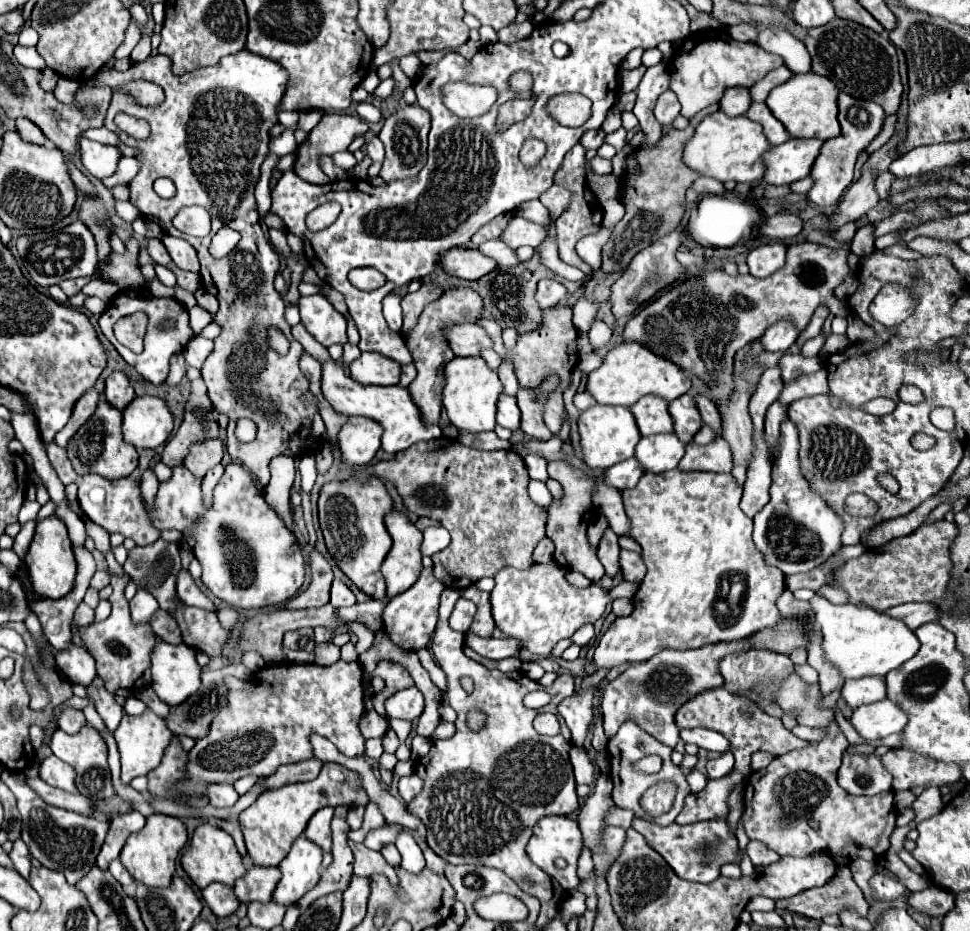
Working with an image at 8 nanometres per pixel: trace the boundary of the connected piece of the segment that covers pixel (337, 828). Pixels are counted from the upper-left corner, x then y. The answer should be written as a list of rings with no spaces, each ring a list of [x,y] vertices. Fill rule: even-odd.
[[[339,805],[335,807],[335,815],[331,821],[331,831],[333,831],[333,863],[321,873],[321,879],[317,887],[313,887],[301,901],[301,907],[309,907],[315,899],[321,895],[333,893],[333,891],[345,891],[351,877],[353,877],[353,853],[347,845],[349,837],[347,833],[351,831],[347,825],[347,811],[349,805]]]

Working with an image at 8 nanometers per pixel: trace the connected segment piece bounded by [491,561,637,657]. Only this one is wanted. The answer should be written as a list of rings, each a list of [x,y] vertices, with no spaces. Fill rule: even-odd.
[[[551,561],[547,565],[533,565],[527,571],[511,567],[501,569],[495,575],[491,605],[495,623],[505,635],[521,639],[531,653],[549,657],[557,641],[571,637],[583,623],[597,621],[605,613],[605,607],[607,603],[611,603],[611,599],[633,597],[635,591],[637,585],[629,581],[621,581],[617,587],[609,591],[605,591],[597,583],[585,589],[577,589],[565,581],[565,569]]]

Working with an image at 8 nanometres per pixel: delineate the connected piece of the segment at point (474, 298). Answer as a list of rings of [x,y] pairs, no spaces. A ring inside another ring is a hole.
[[[455,287],[449,289],[441,295],[441,299],[429,303],[423,311],[423,315],[419,317],[417,327],[413,327],[413,331],[407,337],[407,347],[413,355],[415,361],[415,369],[417,369],[417,379],[409,385],[409,395],[413,399],[413,403],[417,403],[421,417],[425,419],[425,423],[437,423],[439,415],[441,415],[441,391],[445,385],[445,377],[443,377],[443,365],[447,361],[451,361],[455,355],[445,339],[445,329],[457,323],[477,323],[483,317],[483,303],[481,297],[471,289],[471,287]]]

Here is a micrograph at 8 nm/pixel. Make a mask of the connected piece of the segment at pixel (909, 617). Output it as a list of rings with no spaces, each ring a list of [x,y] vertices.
[[[905,603],[905,605],[889,607],[889,611],[883,611],[883,613],[889,613],[895,619],[901,619],[911,631],[915,631],[923,623],[935,621],[937,615],[939,615],[937,607],[929,605],[929,603]]]

